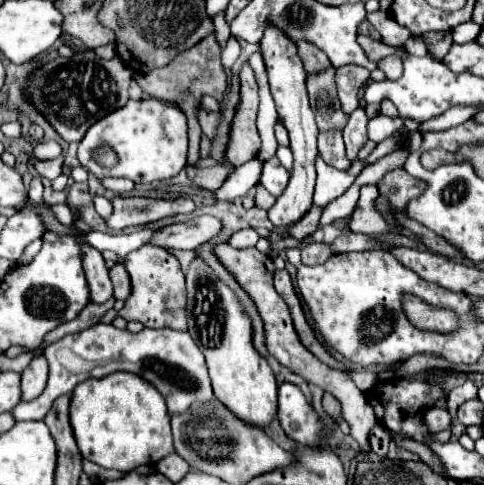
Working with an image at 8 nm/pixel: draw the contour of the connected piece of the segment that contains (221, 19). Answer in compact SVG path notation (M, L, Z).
M221 11L219 15L215 15L213 23L215 23L215 35L217 35L217 39L219 39L221 47L225 47L225 43L227 43L227 39L229 39L229 35L231 35L231 33L229 33L227 19L225 19L225 11Z

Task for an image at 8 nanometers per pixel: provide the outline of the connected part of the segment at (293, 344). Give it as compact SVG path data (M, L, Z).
M217 245L215 247L215 253L217 257L221 259L221 263L235 275L235 279L239 281L239 285L253 297L257 309L259 309L259 315L263 317L263 323L265 323L265 335L267 335L267 349L269 353L281 363L285 365L287 369L291 369L293 373L301 375L303 379L319 385L323 391L329 391L331 395L335 395L341 403L341 411L343 411L343 419L349 423L351 427L351 437L359 443L359 449L363 453L371 453L371 447L369 447L369 431L373 429L373 425L377 423L375 415L373 415L373 409L369 407L365 395L355 387L355 383L345 377L341 371L337 369L331 369L327 367L325 363L321 363L317 357L313 357L299 341L297 333L295 333L295 327L293 327L293 321L291 321L291 313L289 313L289 307L287 303L281 299L281 295L275 291L273 287L273 269L267 267L265 263L265 257L263 253L259 253L255 247L245 247L245 249L235 249L231 245Z

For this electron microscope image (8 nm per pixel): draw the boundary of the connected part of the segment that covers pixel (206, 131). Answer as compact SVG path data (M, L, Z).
M199 105L197 121L199 121L201 129L203 129L203 135L207 135L209 139L213 139L213 137L215 137L217 123L219 123L219 113L215 113L215 111L205 111L205 109Z

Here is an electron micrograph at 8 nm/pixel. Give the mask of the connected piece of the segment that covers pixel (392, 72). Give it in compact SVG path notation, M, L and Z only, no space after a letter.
M387 57L379 63L379 69L387 75L387 79L399 79L403 71L403 63L399 57Z

